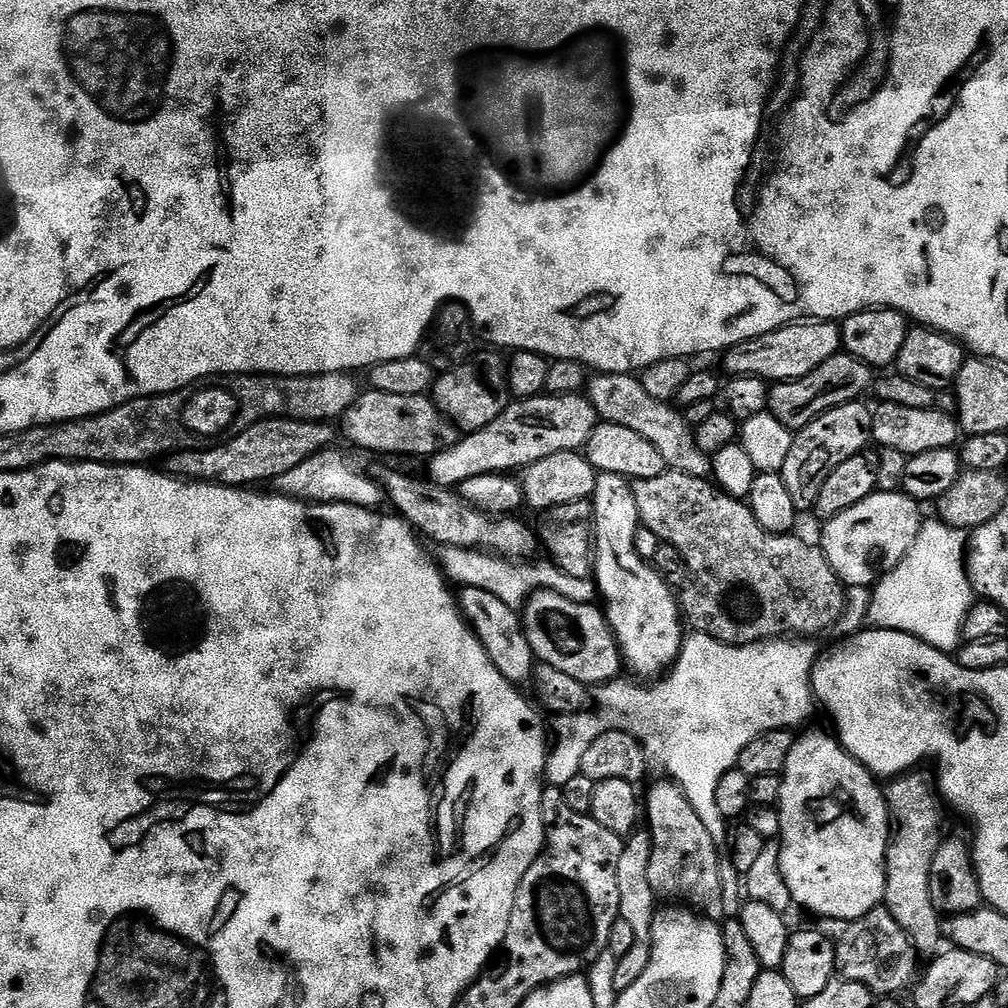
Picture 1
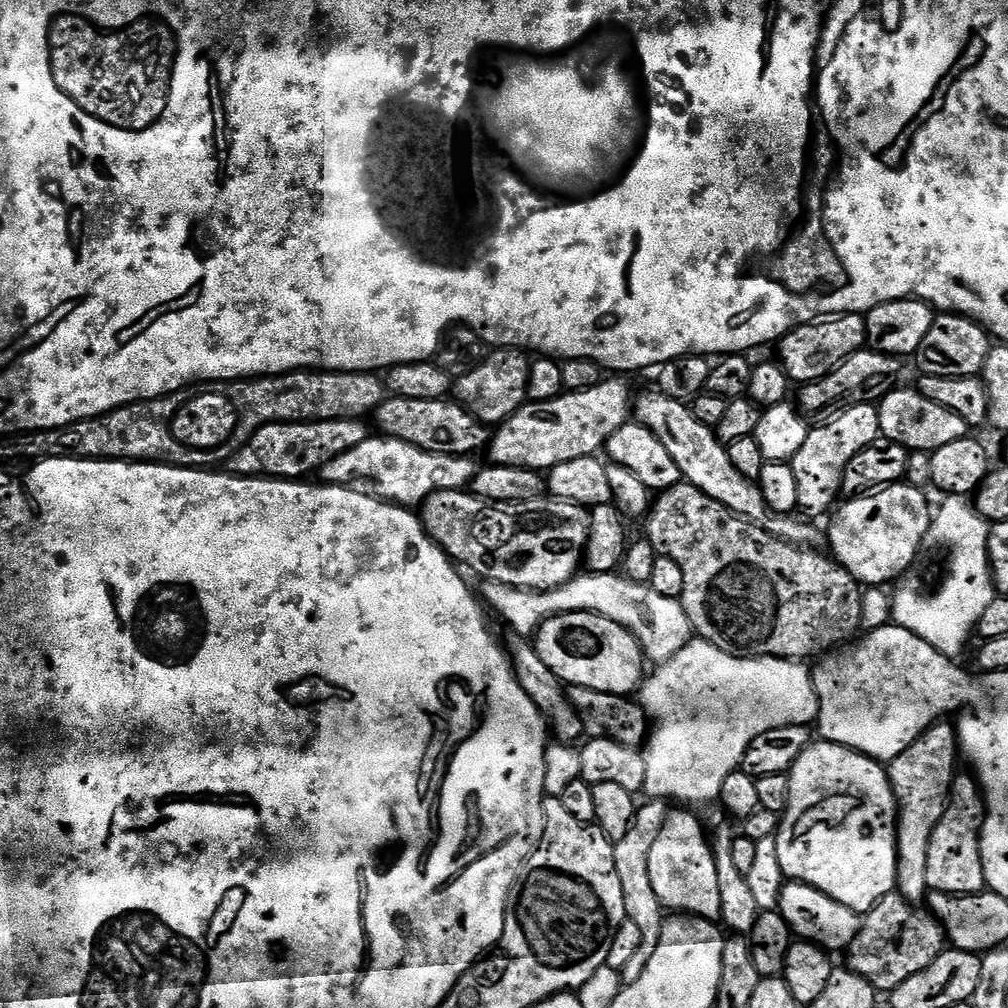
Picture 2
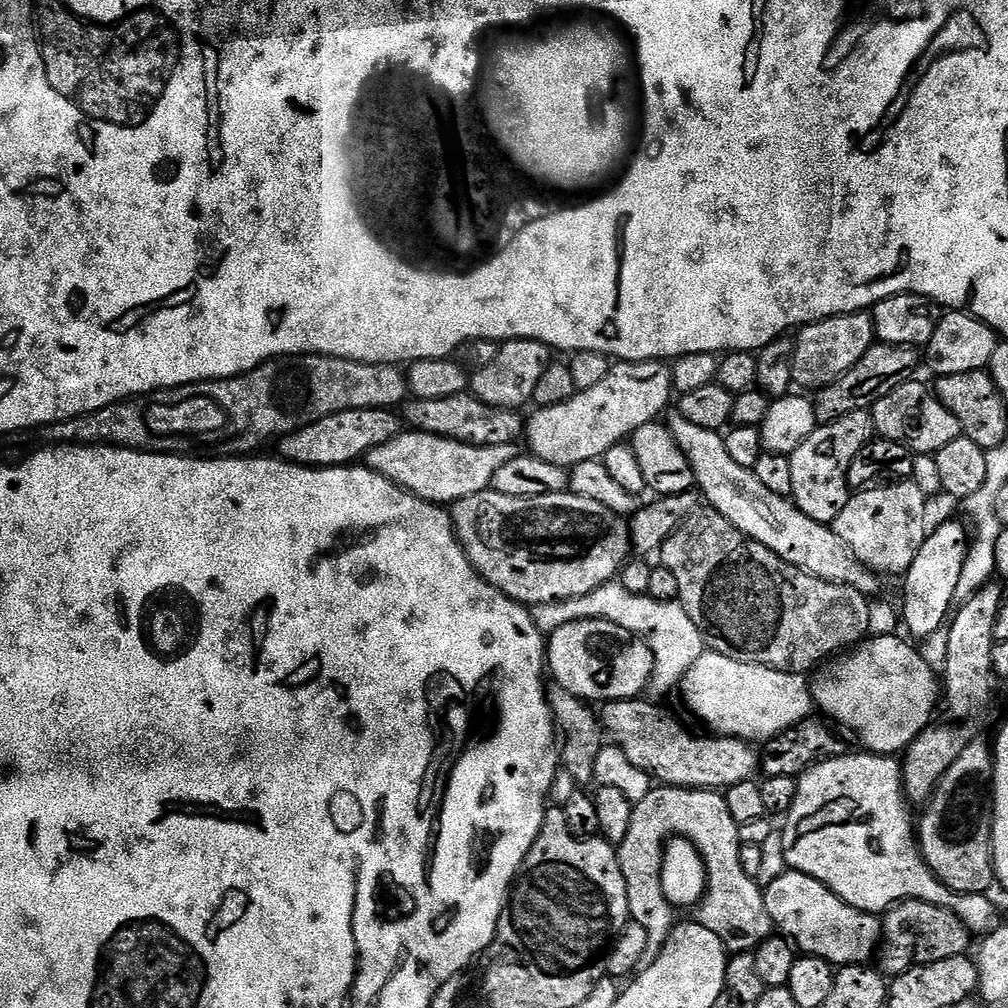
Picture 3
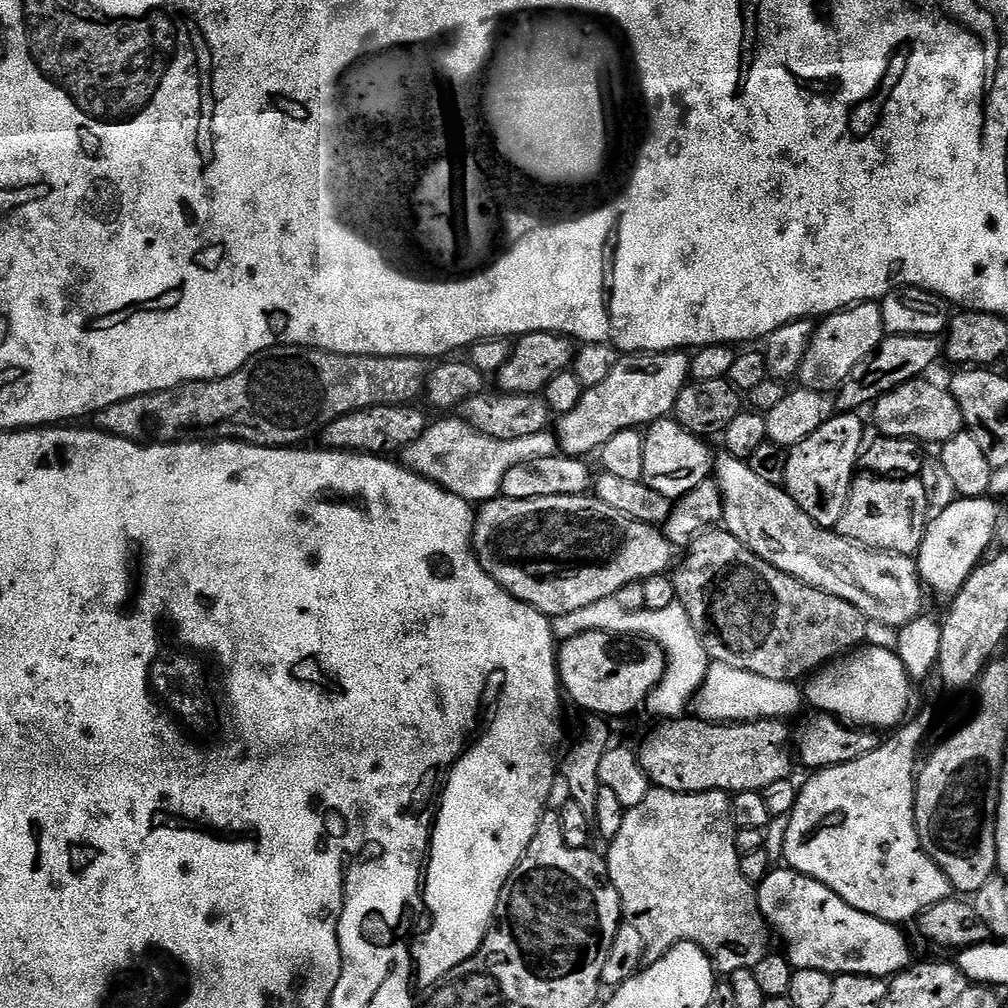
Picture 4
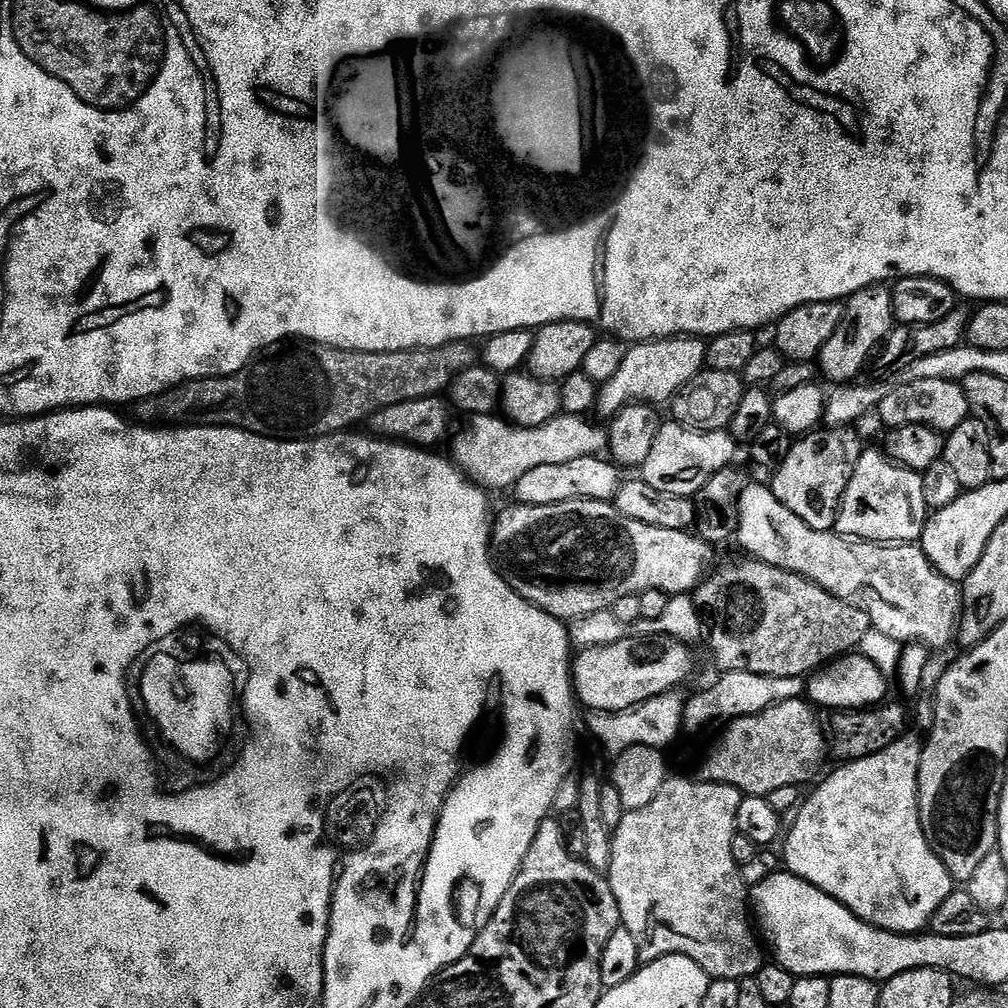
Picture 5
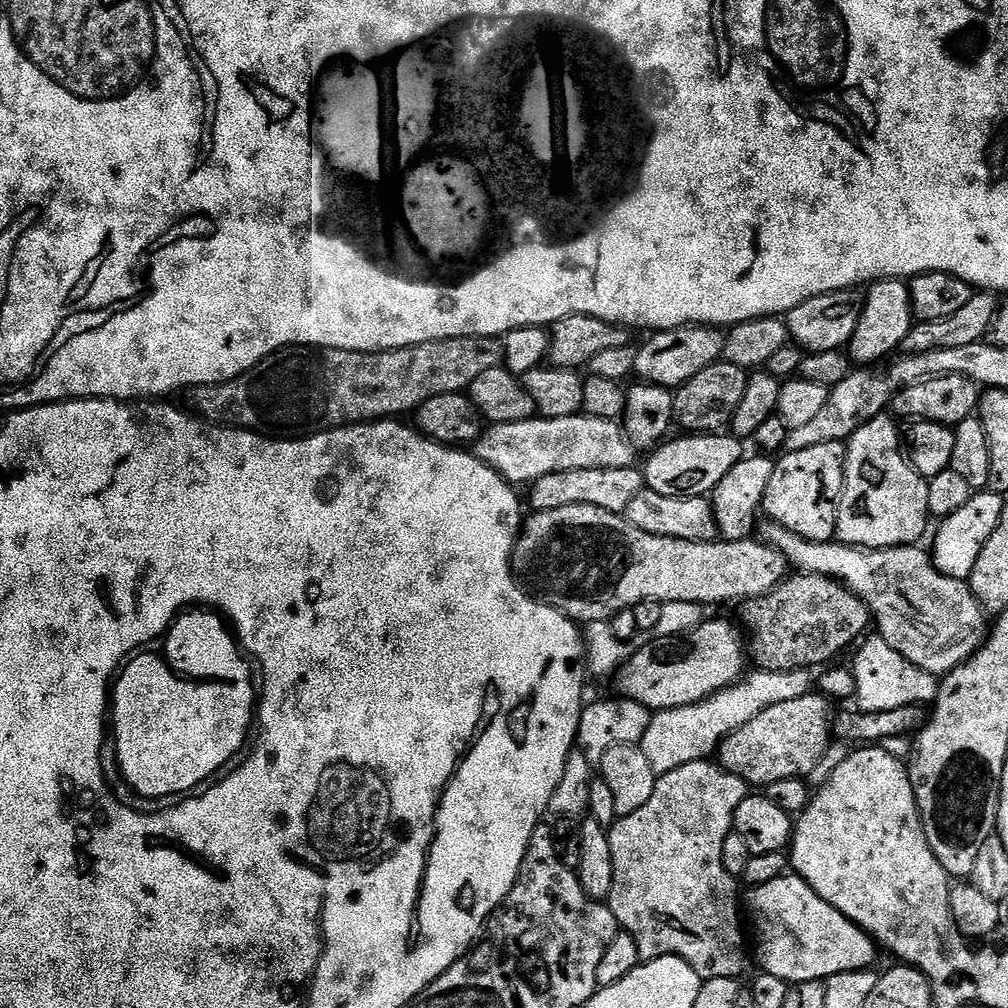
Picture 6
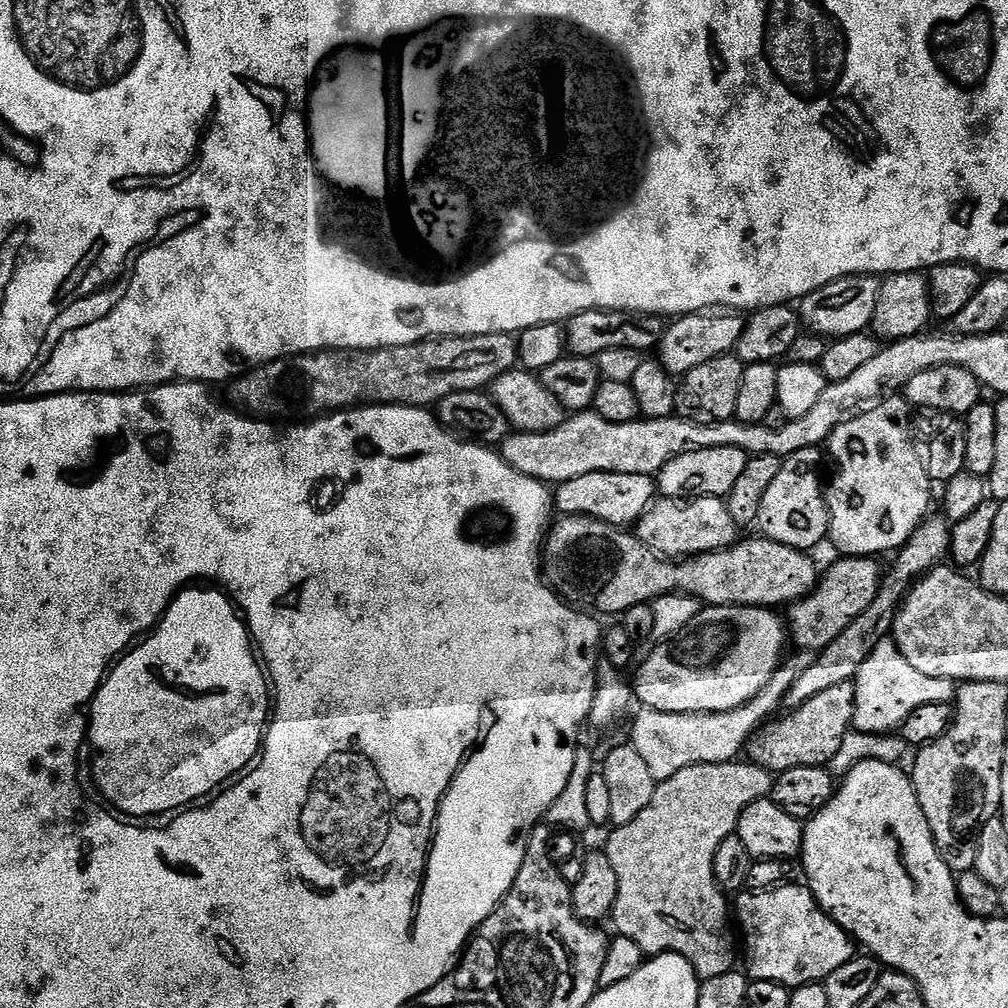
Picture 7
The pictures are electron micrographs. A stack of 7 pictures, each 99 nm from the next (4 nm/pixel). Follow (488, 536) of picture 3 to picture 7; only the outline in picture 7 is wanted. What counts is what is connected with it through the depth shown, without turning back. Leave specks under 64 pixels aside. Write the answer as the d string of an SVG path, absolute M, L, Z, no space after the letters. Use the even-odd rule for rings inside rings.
M561 515L559 519L549 527L542 545L542 575L548 587L553 589L557 596L567 600L573 606L583 606L597 613L622 614L630 610L630 606L651 604L659 596L673 594L693 596L694 599L708 606L741 604L751 608L776 610L779 609L779 604L791 606L802 597L809 596L812 589L816 587L818 579L818 568L816 572L815 562L808 557L811 555L799 548L782 546L782 542L763 538L741 539L731 548L723 548L720 552L707 552L701 556L684 558L677 562L656 555L631 531L615 528L601 520L595 520L589 516L566 515Z

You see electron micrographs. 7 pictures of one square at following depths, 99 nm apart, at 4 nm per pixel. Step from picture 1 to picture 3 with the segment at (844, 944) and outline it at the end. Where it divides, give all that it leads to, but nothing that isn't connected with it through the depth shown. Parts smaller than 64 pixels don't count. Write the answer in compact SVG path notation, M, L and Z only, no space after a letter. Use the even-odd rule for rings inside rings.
M904 900L892 905L883 917L878 967L885 977L895 978L920 964L965 955L973 947L972 939L973 933L950 908L925 900Z

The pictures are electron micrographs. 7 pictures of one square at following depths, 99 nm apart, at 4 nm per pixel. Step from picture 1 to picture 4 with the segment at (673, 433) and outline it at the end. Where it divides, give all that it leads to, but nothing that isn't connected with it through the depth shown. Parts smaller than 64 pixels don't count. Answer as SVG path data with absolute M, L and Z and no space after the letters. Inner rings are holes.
M721 451L714 460L714 479L722 490L724 499L723 527L738 542L742 542L758 558L770 562L778 570L806 582L823 592L834 594L846 602L850 602L869 620L882 622L897 630L916 620L925 609L924 596L926 585L920 578L917 561L903 552L882 552L879 548L866 548L856 540L841 536L839 531L830 528L819 528L813 520L800 509L798 502L790 498L790 494L781 486L770 486L763 478L758 478L754 470L750 470L747 460L739 460Z

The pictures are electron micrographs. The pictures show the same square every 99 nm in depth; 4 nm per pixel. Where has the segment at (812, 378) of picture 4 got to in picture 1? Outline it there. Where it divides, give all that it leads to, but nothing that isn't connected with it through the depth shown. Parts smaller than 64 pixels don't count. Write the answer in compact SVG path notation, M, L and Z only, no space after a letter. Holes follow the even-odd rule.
M810 320L787 324L770 334L750 338L741 344L735 344L723 353L724 368L729 377L759 376L761 380L779 382L797 380L810 370L818 370L826 358L834 358L841 351L840 324L831 320Z

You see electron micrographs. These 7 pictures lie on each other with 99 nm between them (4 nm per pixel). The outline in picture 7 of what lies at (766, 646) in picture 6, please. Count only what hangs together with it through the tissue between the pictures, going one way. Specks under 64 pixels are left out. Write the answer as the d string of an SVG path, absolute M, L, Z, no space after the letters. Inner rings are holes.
M867 556L836 559L840 560L834 561L825 572L823 569L812 593L787 609L786 628L791 643L793 640L797 649L817 653L830 646L830 642L834 642L834 638L838 638L838 634L842 634L842 630L846 630L846 626L850 626L850 622L854 622L854 618L858 618L858 614L862 614L862 610L866 610L866 606L870 606L878 594L882 583L882 568L876 565L875 559Z

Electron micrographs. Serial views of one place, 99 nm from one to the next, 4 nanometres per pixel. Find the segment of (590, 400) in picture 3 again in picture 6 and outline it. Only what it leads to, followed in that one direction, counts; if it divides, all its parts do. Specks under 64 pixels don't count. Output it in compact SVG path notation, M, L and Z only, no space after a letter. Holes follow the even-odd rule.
M690 324L687 328L657 331L644 345L636 348L635 375L641 381L657 384L669 390L681 388L698 370L715 364L724 355L725 333L716 326Z

